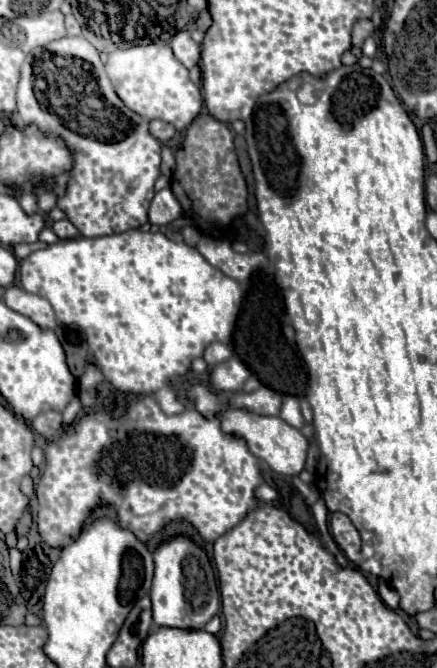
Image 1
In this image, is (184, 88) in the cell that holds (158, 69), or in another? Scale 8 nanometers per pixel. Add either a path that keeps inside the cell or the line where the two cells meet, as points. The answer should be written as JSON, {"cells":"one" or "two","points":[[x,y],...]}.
{"cells":"one","points":[[165,83]]}

